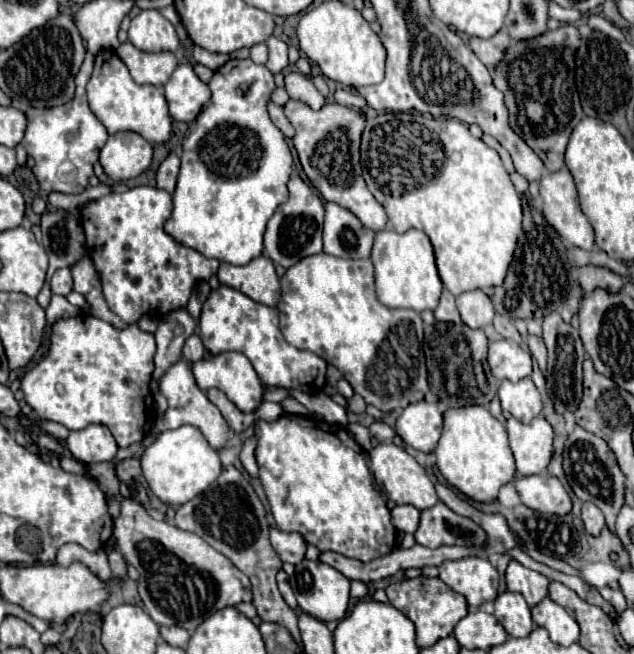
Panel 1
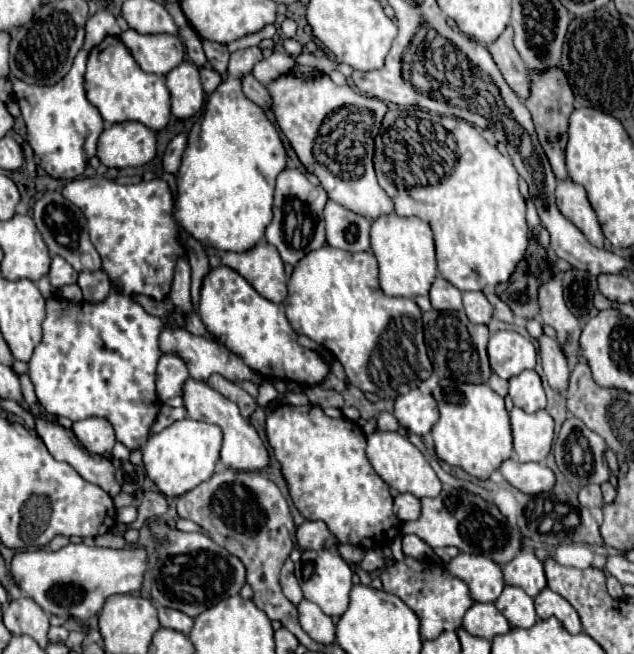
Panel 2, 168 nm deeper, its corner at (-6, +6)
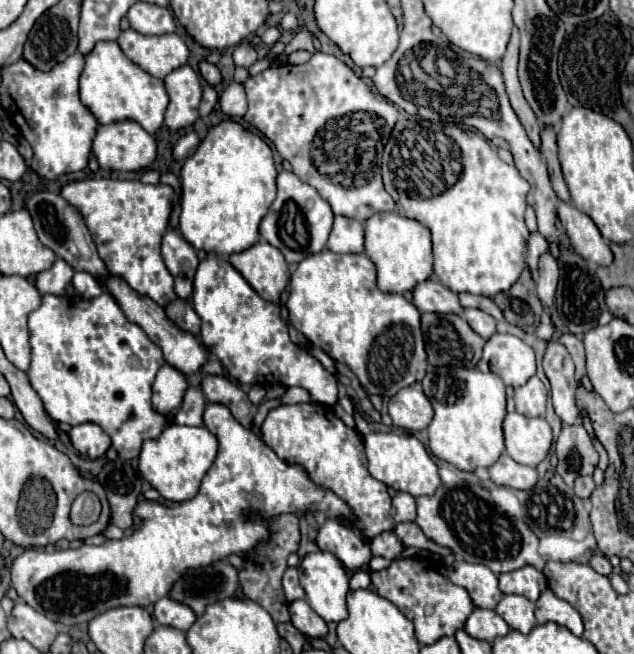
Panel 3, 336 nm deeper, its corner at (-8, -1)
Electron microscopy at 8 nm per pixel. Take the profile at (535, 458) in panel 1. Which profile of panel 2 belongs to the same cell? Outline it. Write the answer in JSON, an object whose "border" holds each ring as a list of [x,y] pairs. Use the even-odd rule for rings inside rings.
{"border":[[[513,408],[511,432],[513,432],[513,452],[519,462],[543,462],[551,452],[553,444],[553,418],[545,410],[533,414]]]}

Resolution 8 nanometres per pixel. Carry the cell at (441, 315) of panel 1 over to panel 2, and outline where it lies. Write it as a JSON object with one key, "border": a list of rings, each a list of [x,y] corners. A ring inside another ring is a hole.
{"border":[[[437,276],[429,288],[429,300],[435,310],[461,310],[461,292],[445,278]]]}

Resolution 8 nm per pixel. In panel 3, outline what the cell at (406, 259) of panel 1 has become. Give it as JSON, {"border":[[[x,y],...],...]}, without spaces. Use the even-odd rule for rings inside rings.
{"border":[[[379,213],[365,221],[365,255],[377,267],[377,287],[383,293],[413,291],[433,275],[431,231],[399,213]]]}

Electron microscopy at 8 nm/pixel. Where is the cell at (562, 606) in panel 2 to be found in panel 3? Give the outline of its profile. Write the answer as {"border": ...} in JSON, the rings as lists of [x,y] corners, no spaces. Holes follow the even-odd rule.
{"border":[[[549,589],[543,591],[543,595],[535,603],[535,617],[537,623],[559,623],[567,627],[573,635],[583,635],[583,621],[581,615],[563,599],[557,599]]]}

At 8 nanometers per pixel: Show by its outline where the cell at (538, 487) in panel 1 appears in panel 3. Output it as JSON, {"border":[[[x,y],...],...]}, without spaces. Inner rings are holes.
{"border":[[[507,453],[501,455],[499,461],[495,465],[491,465],[487,471],[489,471],[493,483],[505,485],[511,489],[521,489],[521,491],[533,489],[539,481],[539,473],[535,467],[523,467],[523,465],[515,463]]]}

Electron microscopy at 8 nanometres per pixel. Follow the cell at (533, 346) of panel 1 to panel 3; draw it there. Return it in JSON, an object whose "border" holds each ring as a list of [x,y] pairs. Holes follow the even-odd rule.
{"border":[[[557,341],[547,343],[543,357],[543,369],[551,383],[551,401],[555,413],[565,425],[581,423],[581,411],[575,405],[575,367],[573,359]]]}

